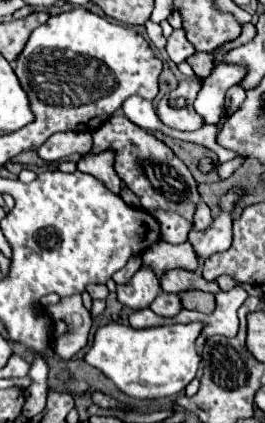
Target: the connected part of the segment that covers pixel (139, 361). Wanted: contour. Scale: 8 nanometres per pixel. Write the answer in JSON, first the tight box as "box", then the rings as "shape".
{"box":[84,323,204,399],"shape":[[[109,323],[95,333],[92,347],[84,355],[84,361],[100,369],[116,387],[136,399],[154,399],[180,393],[196,375],[200,355],[196,351],[196,339],[202,333],[204,323],[172,323],[150,329],[132,329],[131,326]]]}

